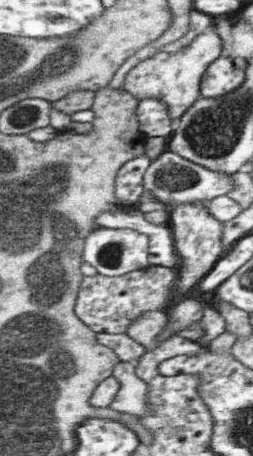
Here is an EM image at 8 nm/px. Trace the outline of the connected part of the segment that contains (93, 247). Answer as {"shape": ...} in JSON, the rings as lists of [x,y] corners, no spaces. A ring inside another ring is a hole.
{"shape":[[[98,228],[86,238],[86,250],[82,252],[82,258],[86,264],[98,270],[98,274],[106,278],[116,278],[124,274],[132,274],[136,270],[144,270],[150,266],[148,262],[148,236],[136,230],[108,230],[108,228]]]}

